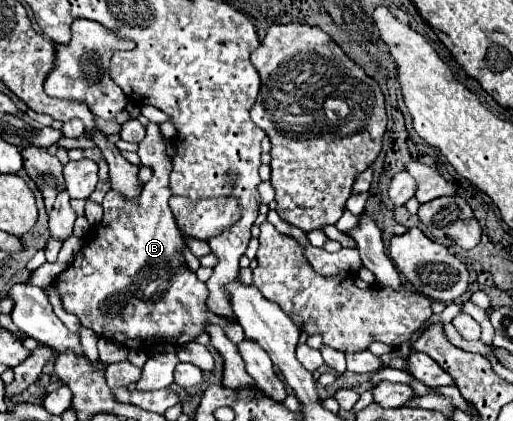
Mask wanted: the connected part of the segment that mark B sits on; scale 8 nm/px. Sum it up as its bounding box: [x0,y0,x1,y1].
[55,124,245,350]

